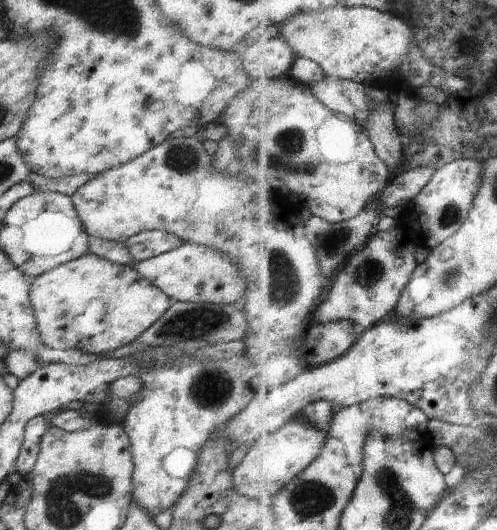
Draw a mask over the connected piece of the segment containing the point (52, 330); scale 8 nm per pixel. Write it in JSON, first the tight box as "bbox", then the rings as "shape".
{"bbox":[29,254,174,354],"shape":[[[92,254],[57,266],[32,278],[30,283],[29,297],[44,347],[84,349],[84,354],[106,354],[134,342],[174,302],[131,265],[119,265]]]}

